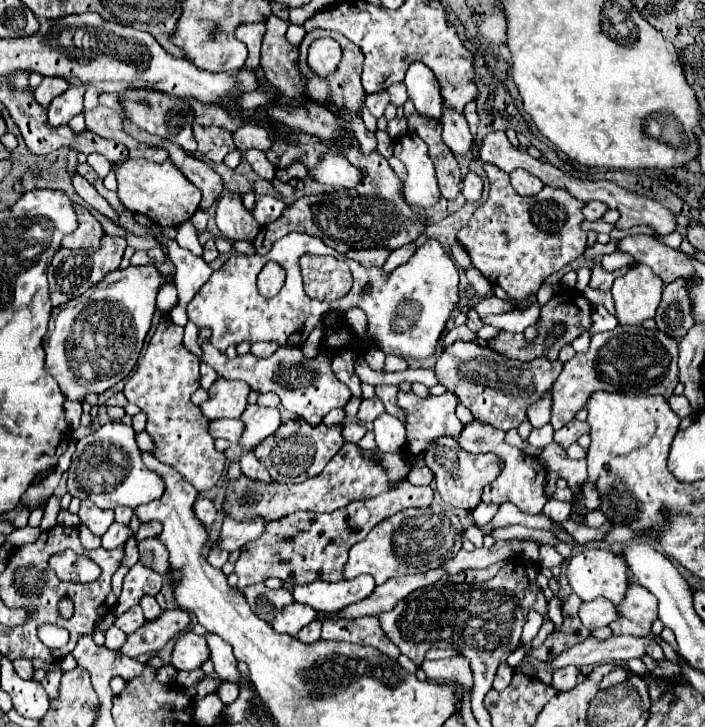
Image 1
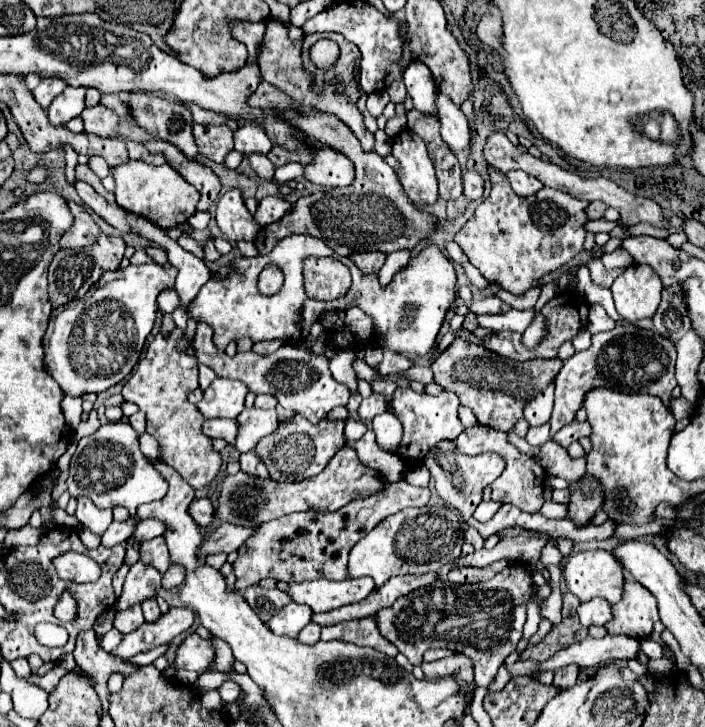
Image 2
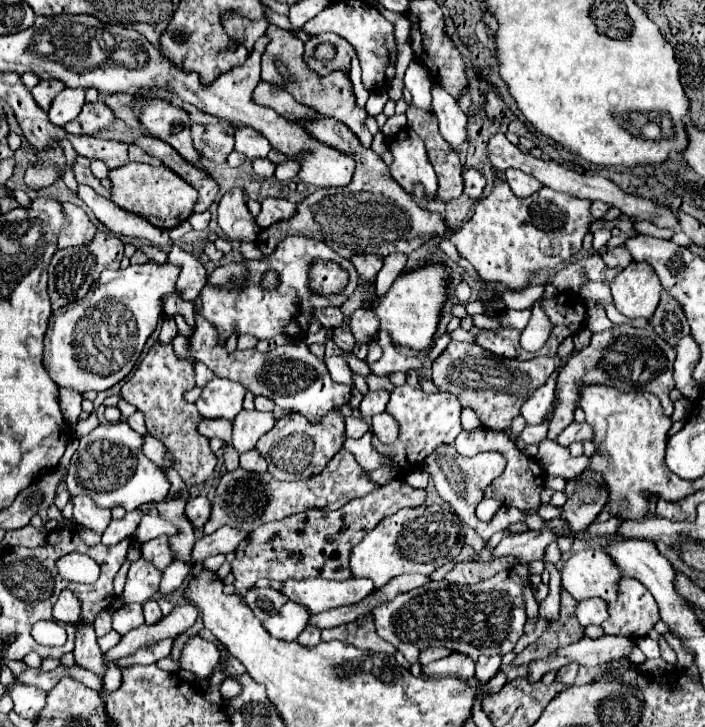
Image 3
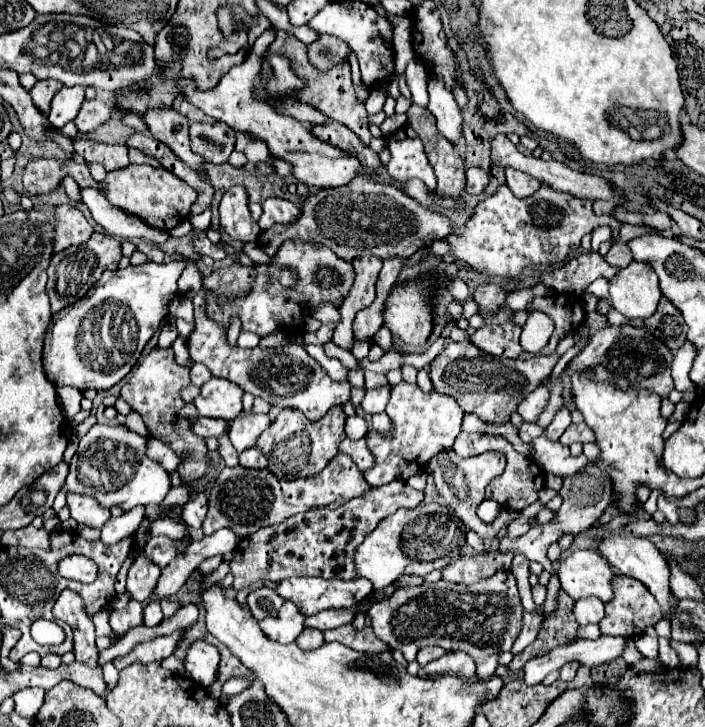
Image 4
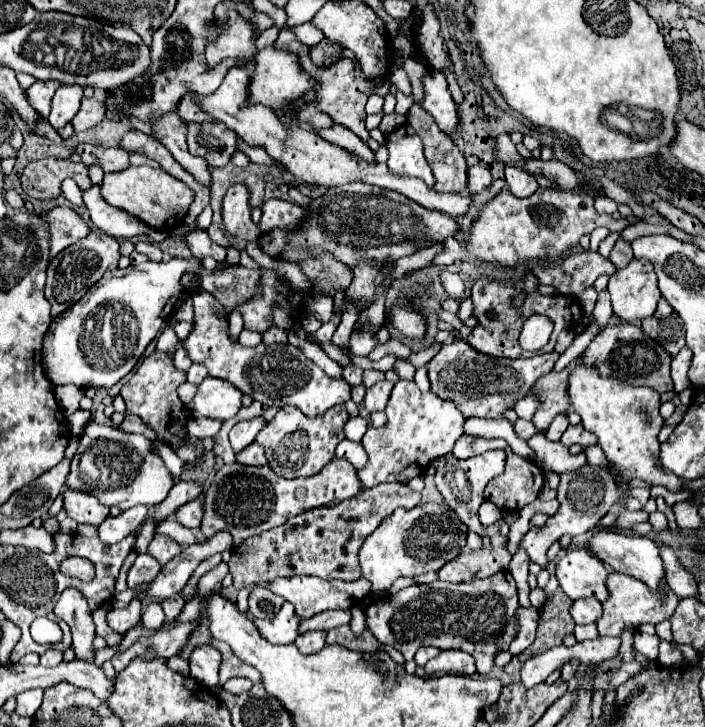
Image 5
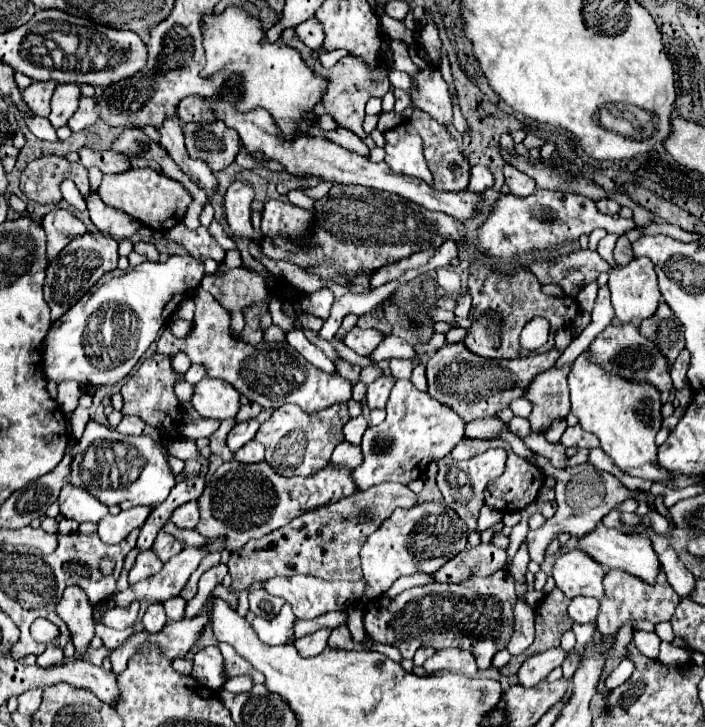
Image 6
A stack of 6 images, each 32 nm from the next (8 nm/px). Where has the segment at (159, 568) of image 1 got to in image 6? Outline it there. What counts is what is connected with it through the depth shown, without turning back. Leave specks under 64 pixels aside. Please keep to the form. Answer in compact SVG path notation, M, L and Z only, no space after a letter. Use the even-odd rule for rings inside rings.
M158 532L158 536L156 536L156 540L154 540L154 544L152 544L150 550L152 550L162 562L168 562L172 556L176 556L178 552L182 552L182 548L184 548L182 542L178 542L176 538L168 536L166 532Z

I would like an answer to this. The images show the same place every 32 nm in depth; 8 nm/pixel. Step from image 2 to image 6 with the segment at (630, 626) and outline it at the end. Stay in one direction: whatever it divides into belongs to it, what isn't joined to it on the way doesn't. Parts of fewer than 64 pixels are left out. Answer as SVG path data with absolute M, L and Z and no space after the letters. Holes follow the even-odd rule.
M610 570L604 578L606 596L604 596L604 600L600 600L600 616L596 620L598 632L602 636L616 636L618 630L626 622L636 626L642 620L648 620L652 624L670 620L676 606L678 606L678 602L680 602L680 596L676 596L676 592L672 592L672 586L664 578L666 576L662 572L660 580L656 580L656 588L652 588L650 584L644 584L642 580L636 580L634 576L628 576L626 572L612 572Z

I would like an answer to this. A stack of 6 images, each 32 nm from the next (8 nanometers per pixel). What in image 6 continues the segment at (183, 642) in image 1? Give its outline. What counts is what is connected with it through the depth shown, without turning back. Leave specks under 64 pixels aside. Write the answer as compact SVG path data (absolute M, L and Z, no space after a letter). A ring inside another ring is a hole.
M206 646L194 654L192 676L198 682L202 682L206 688L222 690L222 686L224 686L222 668L224 668L224 660L222 660L222 654L216 646Z

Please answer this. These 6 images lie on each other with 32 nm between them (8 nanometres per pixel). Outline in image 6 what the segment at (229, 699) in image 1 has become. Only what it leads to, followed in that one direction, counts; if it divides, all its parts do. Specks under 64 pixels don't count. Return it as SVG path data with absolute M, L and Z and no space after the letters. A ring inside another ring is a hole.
M236 676L236 678L230 678L224 688L228 692L234 692L234 694L240 694L240 692L248 692L250 688L254 686L254 682L248 678L248 676Z

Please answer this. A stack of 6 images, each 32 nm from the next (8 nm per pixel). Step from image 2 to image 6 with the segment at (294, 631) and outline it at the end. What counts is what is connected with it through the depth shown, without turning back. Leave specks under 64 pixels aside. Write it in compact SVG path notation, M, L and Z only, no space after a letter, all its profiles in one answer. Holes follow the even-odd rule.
M284 604L280 614L272 620L266 618L252 618L252 628L256 628L256 634L260 634L260 640L266 644L288 644L294 640L294 622L296 616L292 612L290 604Z

